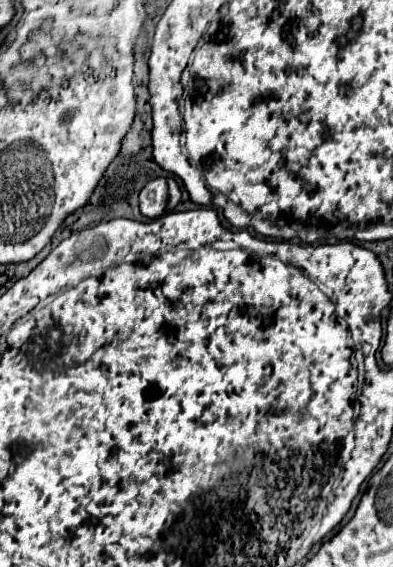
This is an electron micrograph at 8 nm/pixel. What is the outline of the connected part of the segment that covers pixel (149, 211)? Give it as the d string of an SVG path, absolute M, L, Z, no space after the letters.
M158 177L144 185L140 191L140 213L148 219L158 219L172 211L180 201L180 187L174 179Z

